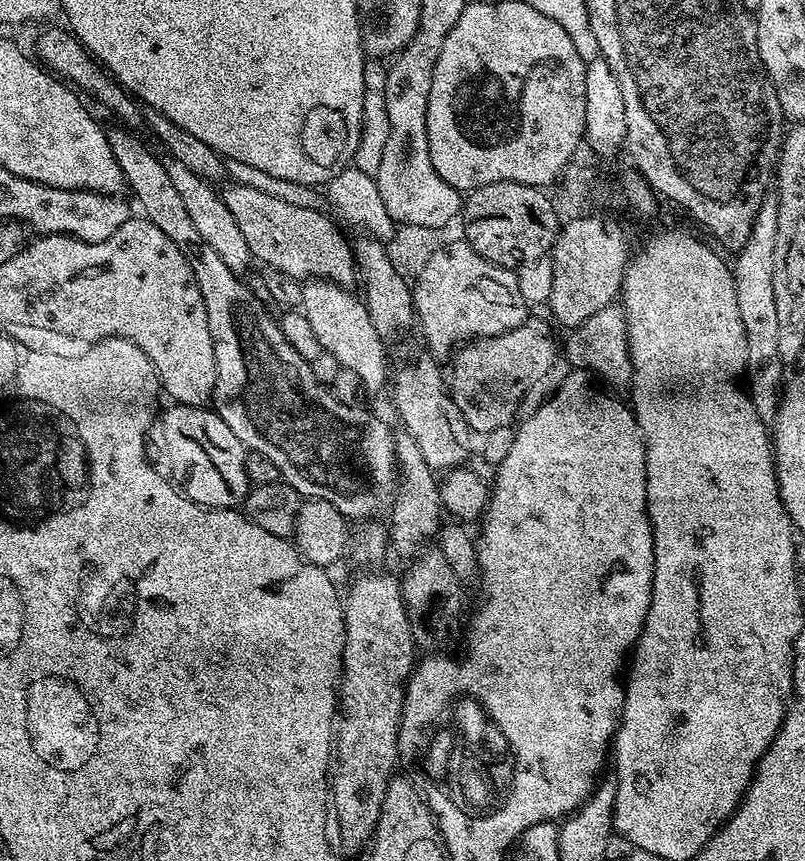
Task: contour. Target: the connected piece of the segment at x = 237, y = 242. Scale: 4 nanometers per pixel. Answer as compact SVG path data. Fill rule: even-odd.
M165 155L163 161L166 174L170 174L170 182L174 182L178 194L182 194L182 202L191 220L194 221L194 230L198 230L202 242L206 242L206 246L210 246L210 250L214 250L214 254L218 254L218 258L222 258L222 262L226 262L226 266L230 266L232 272L244 274L244 271L254 264L254 257L250 246L246 246L246 238L242 235L242 230L238 230L238 222L234 222L234 214L226 210L223 195L219 191L215 192L212 189L215 187L209 181L194 174L194 170L182 166L178 158Z

